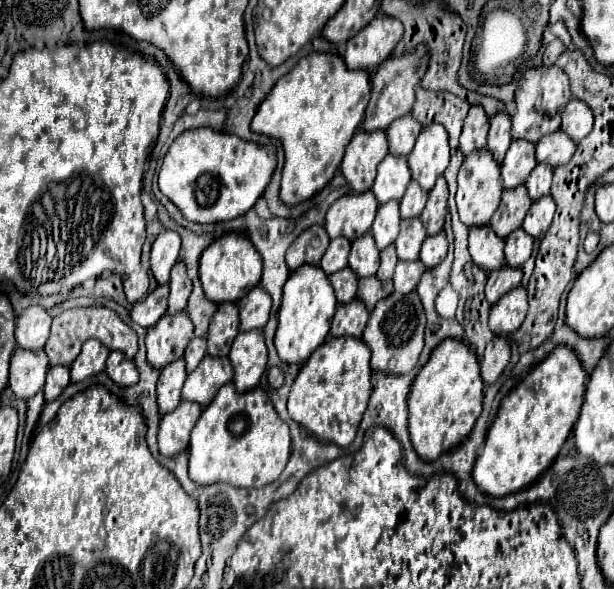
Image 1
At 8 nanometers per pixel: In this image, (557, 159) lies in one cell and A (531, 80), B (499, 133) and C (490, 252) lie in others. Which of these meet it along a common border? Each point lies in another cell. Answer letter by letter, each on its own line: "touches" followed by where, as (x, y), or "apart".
A: touches (547, 134)
B: apart
C: apart

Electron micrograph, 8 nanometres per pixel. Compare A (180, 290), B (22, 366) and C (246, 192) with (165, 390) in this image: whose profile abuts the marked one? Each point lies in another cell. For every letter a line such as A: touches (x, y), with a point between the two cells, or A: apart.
A: apart
B: apart
C: apart

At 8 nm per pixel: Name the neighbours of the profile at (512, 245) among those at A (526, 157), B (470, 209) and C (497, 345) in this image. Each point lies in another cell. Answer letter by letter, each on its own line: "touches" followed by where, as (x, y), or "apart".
A: apart
B: apart
C: apart

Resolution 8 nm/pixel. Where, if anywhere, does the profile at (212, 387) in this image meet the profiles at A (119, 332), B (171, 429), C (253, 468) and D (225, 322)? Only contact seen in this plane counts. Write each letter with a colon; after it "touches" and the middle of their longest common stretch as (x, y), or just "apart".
A: apart
B: touches (193, 401)
C: touches (216, 393)
D: touches (216, 357)

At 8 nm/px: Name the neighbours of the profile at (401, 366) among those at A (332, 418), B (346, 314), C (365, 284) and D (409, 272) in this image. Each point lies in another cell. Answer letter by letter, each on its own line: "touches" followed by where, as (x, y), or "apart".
A: touches (370, 354)
B: touches (365, 325)
C: touches (381, 300)
D: touches (403, 293)

